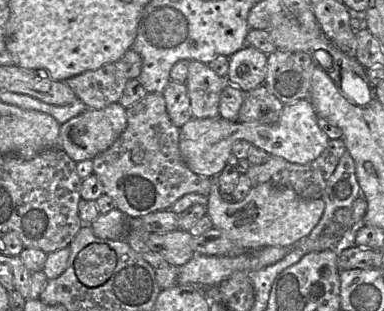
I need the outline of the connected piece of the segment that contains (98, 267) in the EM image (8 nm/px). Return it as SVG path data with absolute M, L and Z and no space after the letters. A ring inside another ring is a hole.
M94 243L77 255L74 270L83 285L96 288L109 280L116 264L116 253L108 245Z

